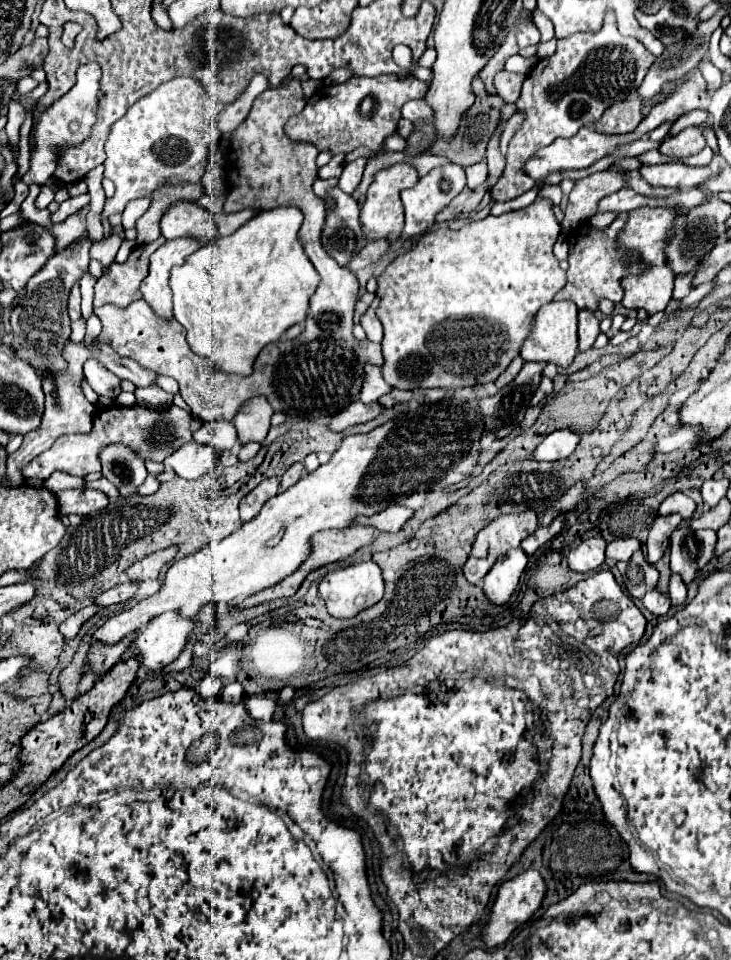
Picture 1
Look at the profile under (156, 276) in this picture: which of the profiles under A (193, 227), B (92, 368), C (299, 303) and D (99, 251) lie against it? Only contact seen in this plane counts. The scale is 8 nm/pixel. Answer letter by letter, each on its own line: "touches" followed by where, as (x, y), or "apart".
A: touches (184, 237)
B: apart
C: touches (170, 275)
D: apart

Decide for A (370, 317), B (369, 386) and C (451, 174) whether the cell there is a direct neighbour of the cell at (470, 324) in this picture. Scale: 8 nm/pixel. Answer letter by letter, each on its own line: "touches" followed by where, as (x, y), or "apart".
A: touches (379, 318)
B: touches (383, 378)
C: touches (426, 231)

